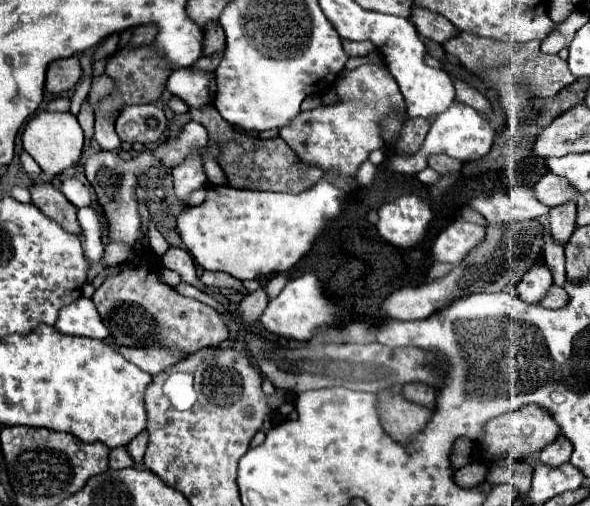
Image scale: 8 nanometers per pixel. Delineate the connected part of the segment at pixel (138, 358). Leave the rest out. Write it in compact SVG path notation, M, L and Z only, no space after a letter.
M111 337L104 340L105 343L112 346L115 350L120 351L130 363L138 365L142 371L150 375L158 375L166 367L174 365L178 359L184 357L184 353L168 351L168 349L128 349L128 347L118 346L113 342Z

